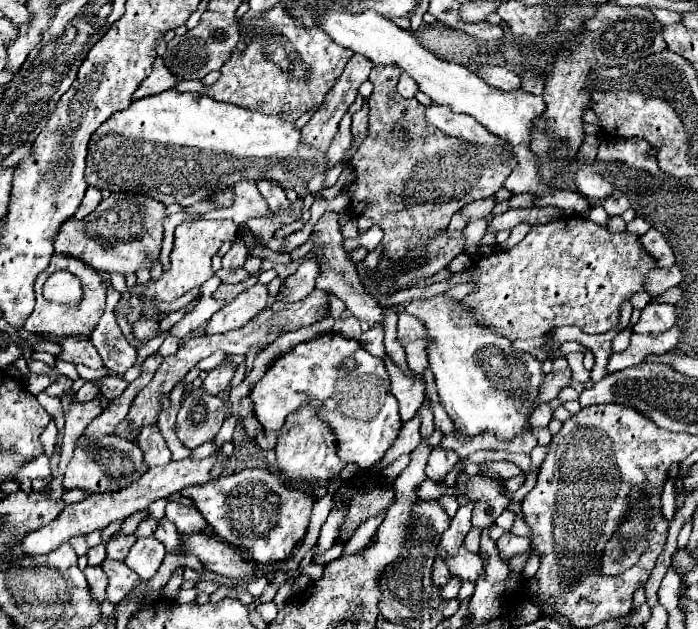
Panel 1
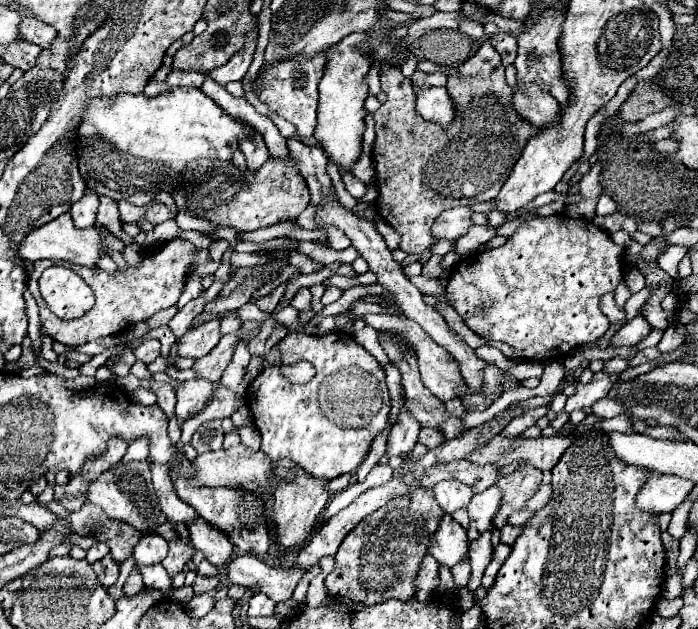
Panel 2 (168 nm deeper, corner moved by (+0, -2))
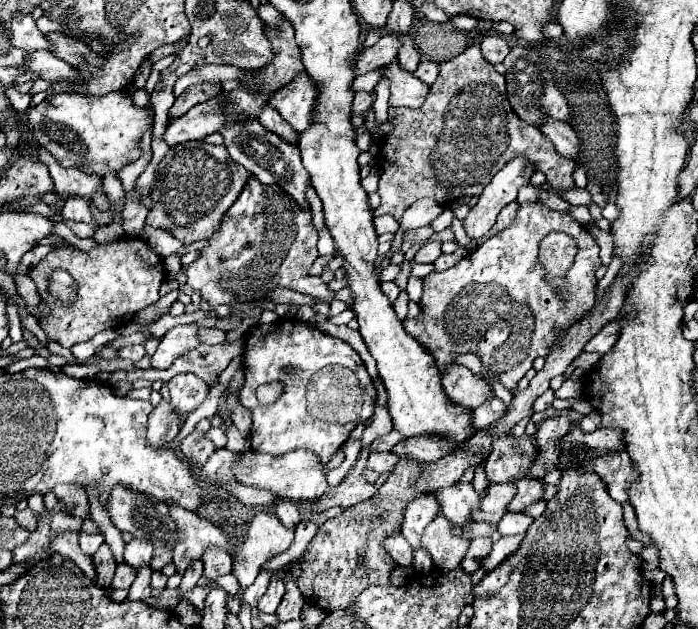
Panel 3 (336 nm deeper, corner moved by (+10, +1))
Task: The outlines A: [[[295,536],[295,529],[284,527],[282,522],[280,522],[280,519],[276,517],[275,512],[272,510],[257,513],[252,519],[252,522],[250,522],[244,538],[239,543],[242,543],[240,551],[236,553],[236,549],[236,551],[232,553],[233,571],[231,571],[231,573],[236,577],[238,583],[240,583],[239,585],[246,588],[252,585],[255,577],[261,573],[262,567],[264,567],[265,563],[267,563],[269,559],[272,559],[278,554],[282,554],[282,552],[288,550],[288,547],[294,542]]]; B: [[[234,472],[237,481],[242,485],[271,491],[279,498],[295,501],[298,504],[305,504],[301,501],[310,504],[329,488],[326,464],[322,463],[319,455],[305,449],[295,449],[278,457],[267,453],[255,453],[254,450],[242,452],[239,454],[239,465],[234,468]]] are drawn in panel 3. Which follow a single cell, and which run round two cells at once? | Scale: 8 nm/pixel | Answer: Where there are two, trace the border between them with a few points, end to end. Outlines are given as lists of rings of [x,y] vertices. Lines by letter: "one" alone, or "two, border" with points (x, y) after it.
A: one
B: one

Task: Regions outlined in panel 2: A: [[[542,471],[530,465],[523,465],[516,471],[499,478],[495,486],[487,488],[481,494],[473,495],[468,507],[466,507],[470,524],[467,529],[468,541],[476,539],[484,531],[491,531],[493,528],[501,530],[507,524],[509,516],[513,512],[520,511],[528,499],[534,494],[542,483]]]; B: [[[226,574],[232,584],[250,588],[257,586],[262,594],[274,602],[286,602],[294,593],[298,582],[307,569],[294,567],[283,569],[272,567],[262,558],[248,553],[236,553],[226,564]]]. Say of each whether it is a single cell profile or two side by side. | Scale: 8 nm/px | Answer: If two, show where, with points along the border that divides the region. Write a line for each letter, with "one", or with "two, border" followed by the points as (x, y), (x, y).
A: two, border (496, 485), (500, 492), (500, 503), (492, 520), (493, 527)
B: one

